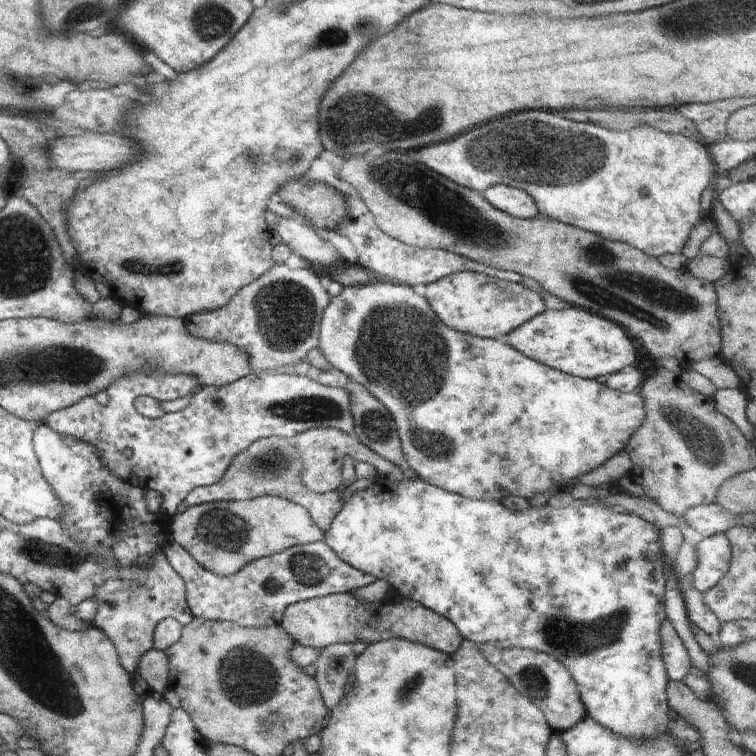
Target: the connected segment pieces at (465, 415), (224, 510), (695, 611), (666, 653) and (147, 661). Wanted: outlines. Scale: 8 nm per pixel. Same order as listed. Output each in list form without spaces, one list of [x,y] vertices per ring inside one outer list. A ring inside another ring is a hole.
[[[378,280],[360,286],[343,287],[340,294],[331,297],[328,306],[322,313],[318,348],[333,368],[346,374],[352,382],[364,386],[392,413],[401,440],[405,470],[428,484],[459,494],[467,499],[500,502],[506,494],[518,492],[518,490],[514,490],[514,484],[520,484],[522,498],[532,498],[536,494],[542,494],[542,492],[550,490],[550,486],[554,486],[554,484],[558,484],[560,488],[576,484],[580,478],[602,466],[610,457],[624,451],[630,437],[645,419],[645,402],[639,393],[640,389],[631,393],[615,391],[605,384],[599,384],[596,379],[575,377],[558,369],[544,366],[541,362],[534,362],[510,346],[504,339],[480,338],[447,327],[438,318],[425,297],[418,295],[410,285],[406,284]],[[506,454],[512,454],[512,456],[516,454],[516,462],[518,462],[520,470],[526,472],[526,474],[520,474],[520,482],[514,482],[514,478],[518,478],[518,474],[500,474],[500,468],[498,468],[502,464],[500,456],[506,456]]]
[[[270,495],[239,501],[216,501],[174,512],[170,535],[202,568],[229,577],[249,562],[294,545],[324,541],[322,532],[303,506]]]
[[[688,586],[682,593],[687,615],[694,626],[702,629],[707,635],[717,635],[719,633],[721,622],[719,618],[707,608],[703,601],[703,593],[694,586]]]
[[[667,618],[661,622],[659,635],[661,642],[660,654],[669,680],[683,682],[684,677],[687,677],[689,673],[692,663],[681,636]]]
[[[147,650],[142,655],[137,672],[152,691],[164,693],[169,688],[169,662],[164,651]]]

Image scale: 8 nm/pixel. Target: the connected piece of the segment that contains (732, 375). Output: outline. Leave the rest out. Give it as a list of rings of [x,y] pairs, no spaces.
[[[708,356],[703,359],[696,359],[687,368],[706,376],[714,383],[716,389],[740,388],[740,377],[723,358]]]

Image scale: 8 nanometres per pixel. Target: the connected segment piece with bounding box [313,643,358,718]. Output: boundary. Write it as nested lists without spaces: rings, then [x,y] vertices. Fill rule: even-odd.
[[[336,643],[328,645],[326,648],[321,649],[319,657],[315,660],[313,665],[316,667],[316,674],[313,676],[318,683],[323,701],[328,707],[330,718],[330,711],[340,702],[340,699],[345,695],[344,688],[348,684],[350,674],[354,674],[355,662],[358,654],[352,649],[353,643]]]

